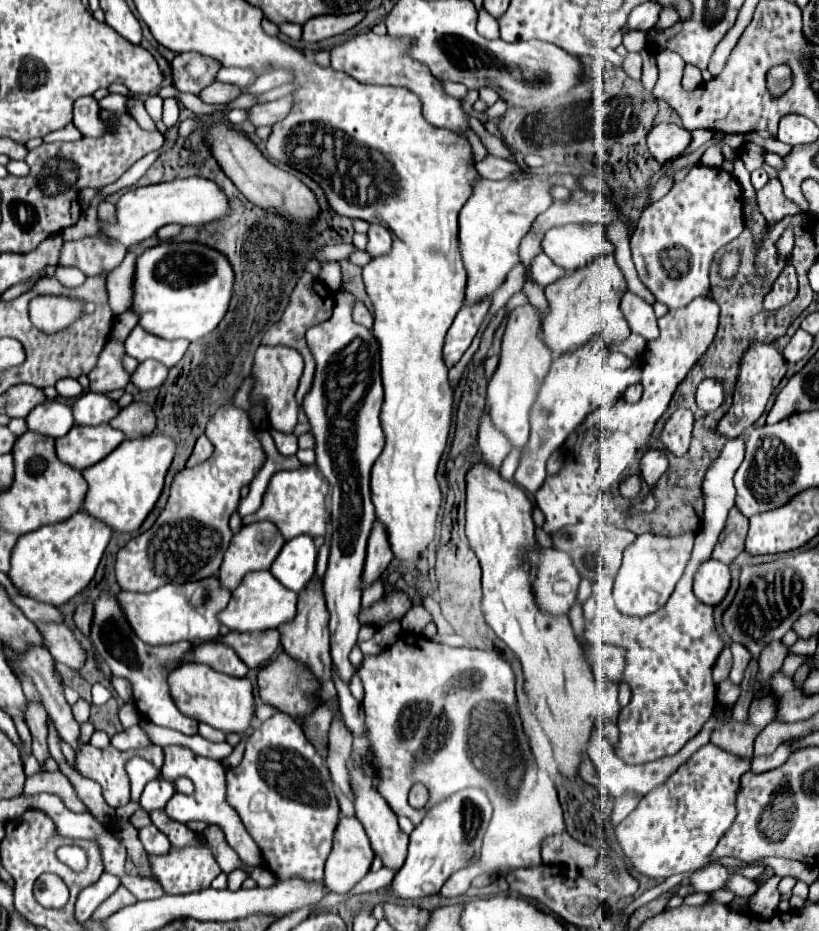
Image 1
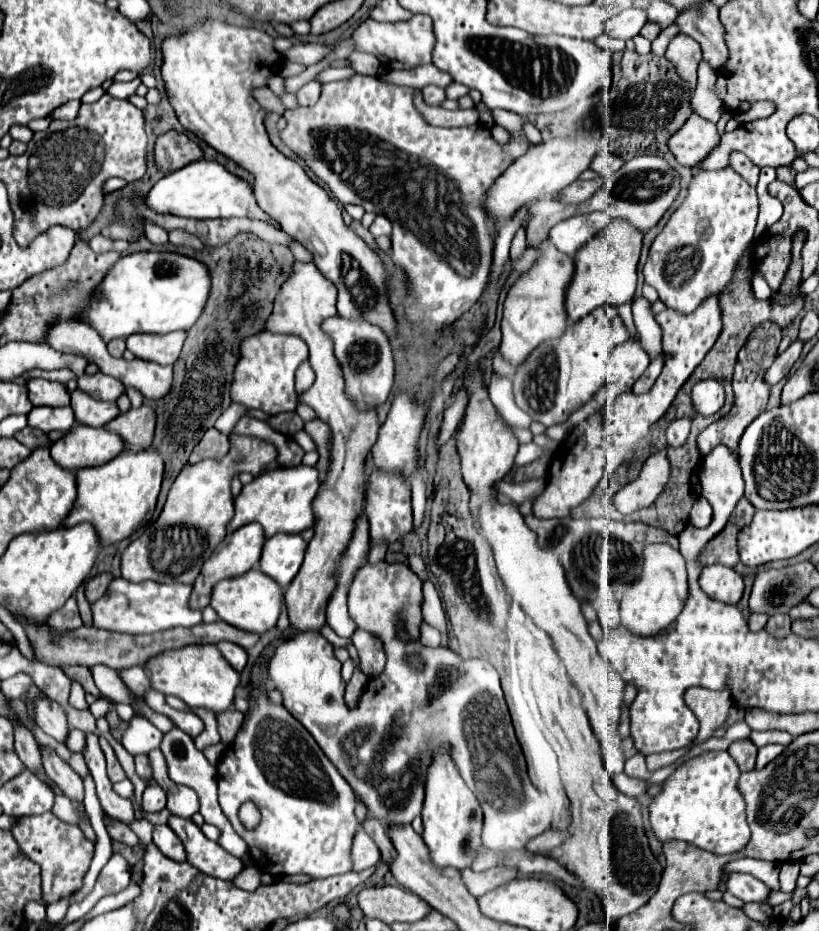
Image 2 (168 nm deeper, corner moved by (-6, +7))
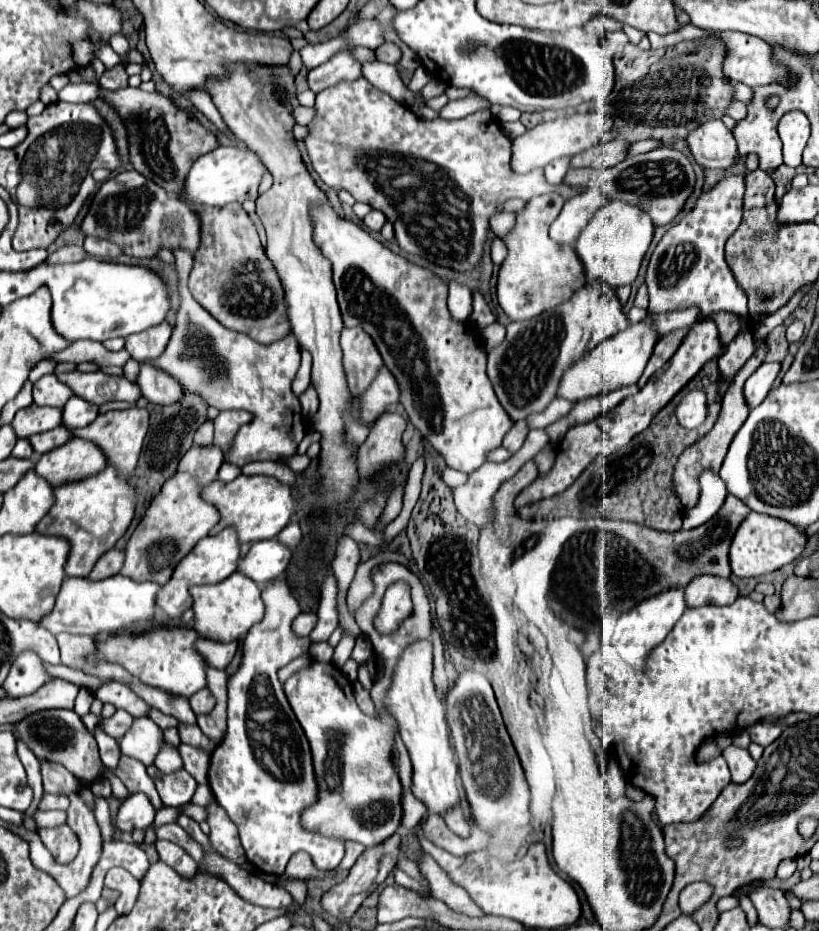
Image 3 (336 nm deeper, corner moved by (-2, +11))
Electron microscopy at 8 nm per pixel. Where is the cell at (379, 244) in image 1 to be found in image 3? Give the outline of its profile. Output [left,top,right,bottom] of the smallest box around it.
[363,210,385,230]

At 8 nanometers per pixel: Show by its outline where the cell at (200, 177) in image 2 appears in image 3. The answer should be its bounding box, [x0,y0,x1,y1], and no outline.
[183,144,267,206]

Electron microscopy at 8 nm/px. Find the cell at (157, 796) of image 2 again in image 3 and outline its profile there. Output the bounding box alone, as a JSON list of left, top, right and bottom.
[115,794,155,832]

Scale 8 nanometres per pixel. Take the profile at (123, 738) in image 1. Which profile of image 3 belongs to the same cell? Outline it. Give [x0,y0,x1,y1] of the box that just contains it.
[121,718,161,766]

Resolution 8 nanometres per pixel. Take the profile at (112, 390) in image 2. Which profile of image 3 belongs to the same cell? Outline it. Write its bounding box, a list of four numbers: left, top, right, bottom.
[57,372,141,404]

